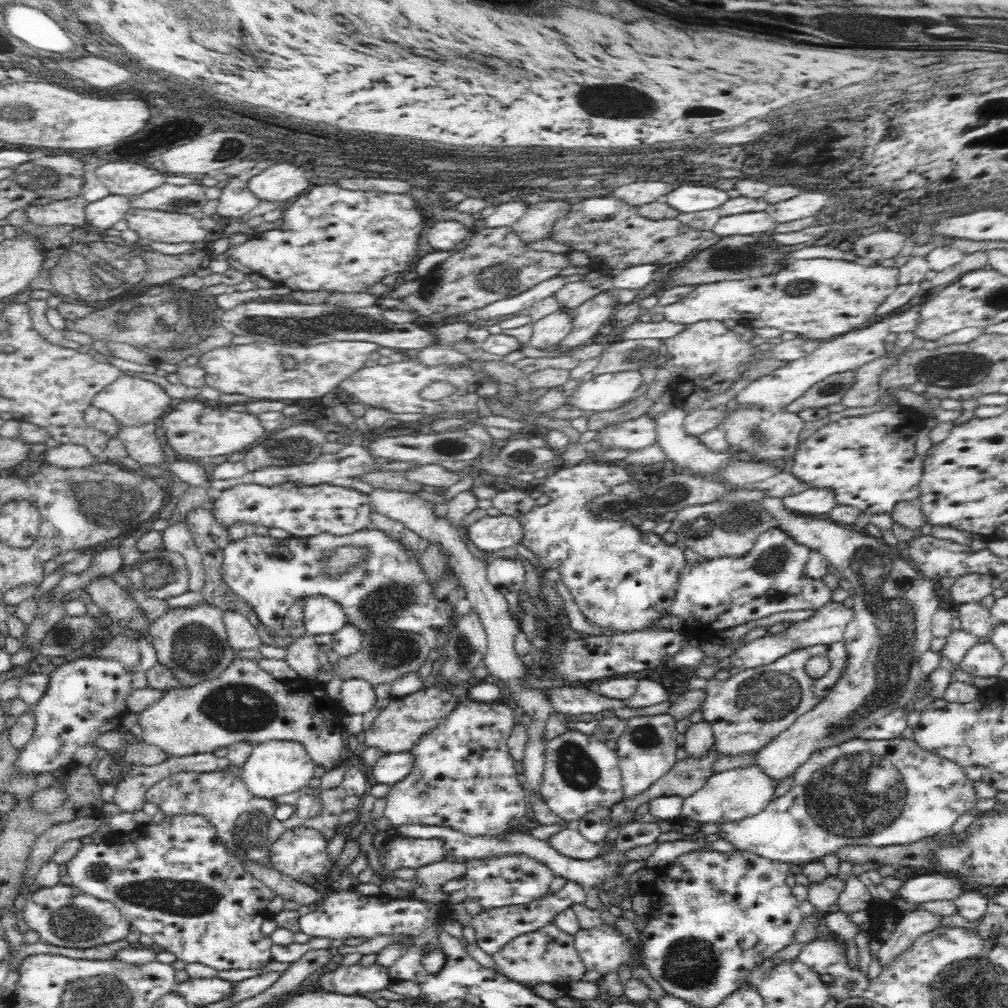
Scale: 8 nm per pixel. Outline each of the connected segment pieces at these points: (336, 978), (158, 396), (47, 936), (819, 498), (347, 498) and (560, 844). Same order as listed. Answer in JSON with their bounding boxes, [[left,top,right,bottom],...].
[[317,962,391,997],[92,373,175,426],[22,884,133,948],[782,488,836,517],[209,482,374,538],[547,827,604,860]]

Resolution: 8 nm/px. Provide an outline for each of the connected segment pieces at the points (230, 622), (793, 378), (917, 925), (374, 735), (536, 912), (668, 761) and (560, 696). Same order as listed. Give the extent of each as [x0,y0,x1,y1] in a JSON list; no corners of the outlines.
[[223,611,262,650],[735,315,892,411],[876,908,942,966],[364,686,459,754],[450,881,586,954],[615,710,679,799],[542,687,625,718]]

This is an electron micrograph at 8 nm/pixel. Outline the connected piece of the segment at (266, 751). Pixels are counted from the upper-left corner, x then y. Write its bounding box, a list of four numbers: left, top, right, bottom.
[241,740,316,799]

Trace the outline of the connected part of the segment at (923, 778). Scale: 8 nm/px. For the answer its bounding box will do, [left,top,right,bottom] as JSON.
[718,738,978,864]

